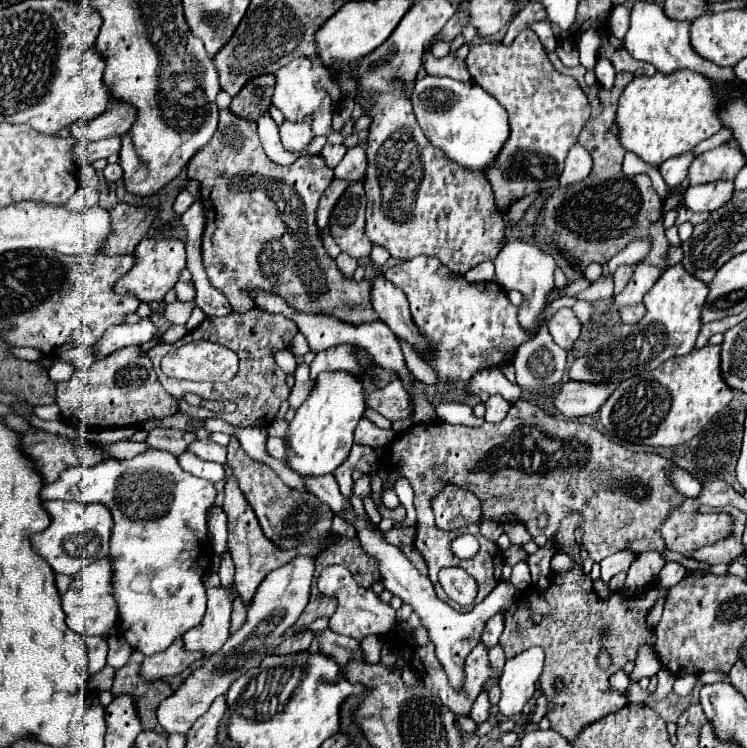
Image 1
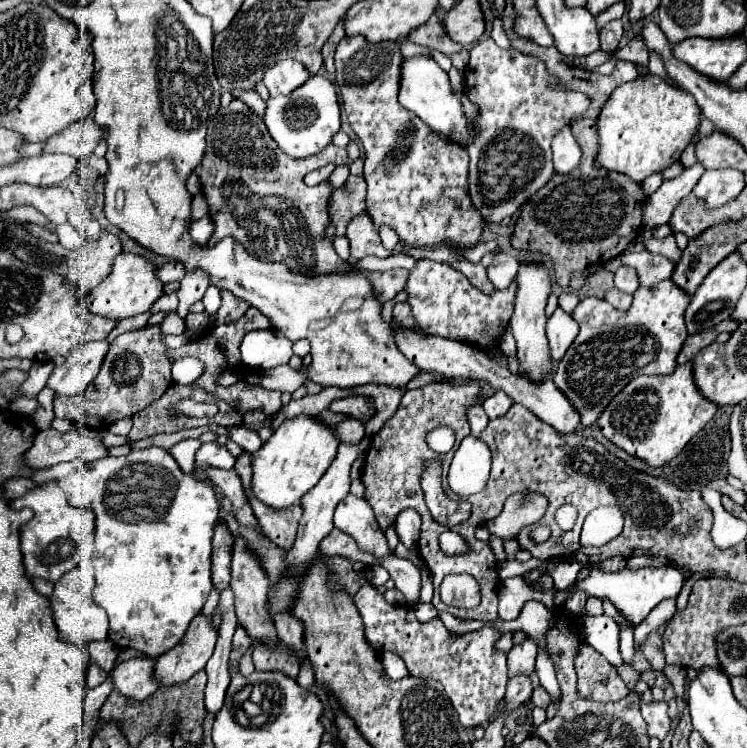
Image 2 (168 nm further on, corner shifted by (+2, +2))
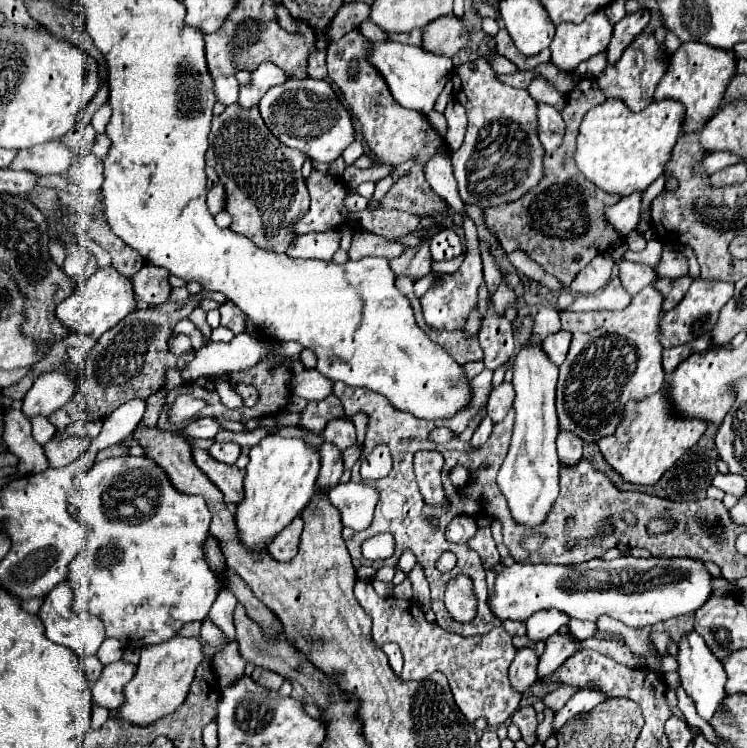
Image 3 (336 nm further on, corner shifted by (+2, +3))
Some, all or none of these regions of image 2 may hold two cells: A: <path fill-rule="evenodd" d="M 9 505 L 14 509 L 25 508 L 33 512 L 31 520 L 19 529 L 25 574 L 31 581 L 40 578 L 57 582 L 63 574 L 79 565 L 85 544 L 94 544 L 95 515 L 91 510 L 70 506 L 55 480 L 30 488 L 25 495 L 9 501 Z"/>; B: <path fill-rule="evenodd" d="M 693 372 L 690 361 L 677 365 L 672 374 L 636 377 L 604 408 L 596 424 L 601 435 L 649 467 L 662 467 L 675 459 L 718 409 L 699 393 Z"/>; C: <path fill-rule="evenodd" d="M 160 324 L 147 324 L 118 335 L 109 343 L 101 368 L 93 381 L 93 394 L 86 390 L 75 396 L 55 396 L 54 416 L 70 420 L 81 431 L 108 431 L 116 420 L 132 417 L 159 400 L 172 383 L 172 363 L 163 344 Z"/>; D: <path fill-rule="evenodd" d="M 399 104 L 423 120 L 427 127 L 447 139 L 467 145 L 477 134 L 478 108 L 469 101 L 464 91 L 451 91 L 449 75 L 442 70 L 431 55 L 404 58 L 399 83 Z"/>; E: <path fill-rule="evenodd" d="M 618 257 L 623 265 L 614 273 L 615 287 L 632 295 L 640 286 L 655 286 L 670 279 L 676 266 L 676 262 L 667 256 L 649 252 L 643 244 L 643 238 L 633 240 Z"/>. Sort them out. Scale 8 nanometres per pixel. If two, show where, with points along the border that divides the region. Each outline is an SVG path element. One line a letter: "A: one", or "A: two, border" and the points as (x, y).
A: one
B: one
C: one
D: one
E: two, border (623, 265), (630, 265), (634, 269), (640, 285)

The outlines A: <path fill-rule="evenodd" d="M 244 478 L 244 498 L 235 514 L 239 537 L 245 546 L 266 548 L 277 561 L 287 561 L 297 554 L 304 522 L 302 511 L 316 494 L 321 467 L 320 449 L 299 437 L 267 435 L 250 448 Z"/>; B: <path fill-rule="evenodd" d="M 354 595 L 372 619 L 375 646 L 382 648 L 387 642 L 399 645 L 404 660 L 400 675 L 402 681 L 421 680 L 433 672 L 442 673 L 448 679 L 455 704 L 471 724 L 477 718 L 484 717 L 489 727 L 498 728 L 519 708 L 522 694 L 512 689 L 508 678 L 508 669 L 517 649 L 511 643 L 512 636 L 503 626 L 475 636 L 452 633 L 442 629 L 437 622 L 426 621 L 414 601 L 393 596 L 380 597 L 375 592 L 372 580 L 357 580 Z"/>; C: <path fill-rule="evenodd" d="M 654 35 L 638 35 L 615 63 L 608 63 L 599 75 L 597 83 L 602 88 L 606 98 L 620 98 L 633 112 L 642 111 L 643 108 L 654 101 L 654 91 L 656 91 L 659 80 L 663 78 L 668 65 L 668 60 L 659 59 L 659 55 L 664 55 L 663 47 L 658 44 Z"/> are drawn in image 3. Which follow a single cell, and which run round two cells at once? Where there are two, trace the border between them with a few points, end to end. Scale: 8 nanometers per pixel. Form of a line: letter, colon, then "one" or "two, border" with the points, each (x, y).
A: two, border (300, 514), (297, 514), (281, 529), (267, 543), (266, 548)
B: one
C: one

